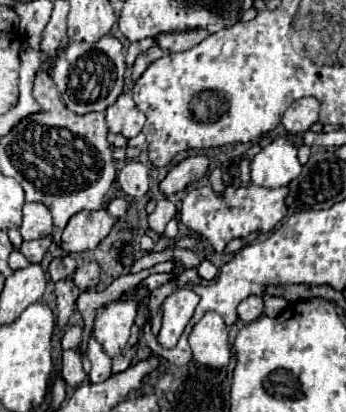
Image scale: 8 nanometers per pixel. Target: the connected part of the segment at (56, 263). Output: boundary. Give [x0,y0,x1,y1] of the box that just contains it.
[49,255,77,281]

